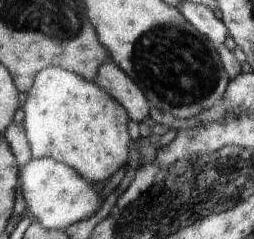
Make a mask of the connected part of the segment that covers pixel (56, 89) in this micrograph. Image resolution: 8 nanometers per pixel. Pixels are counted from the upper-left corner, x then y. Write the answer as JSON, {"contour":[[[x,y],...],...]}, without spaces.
{"contour":[[[45,67],[27,93],[22,123],[33,159],[49,157],[73,167],[95,184],[123,167],[129,154],[128,111],[105,89],[61,67]]]}

